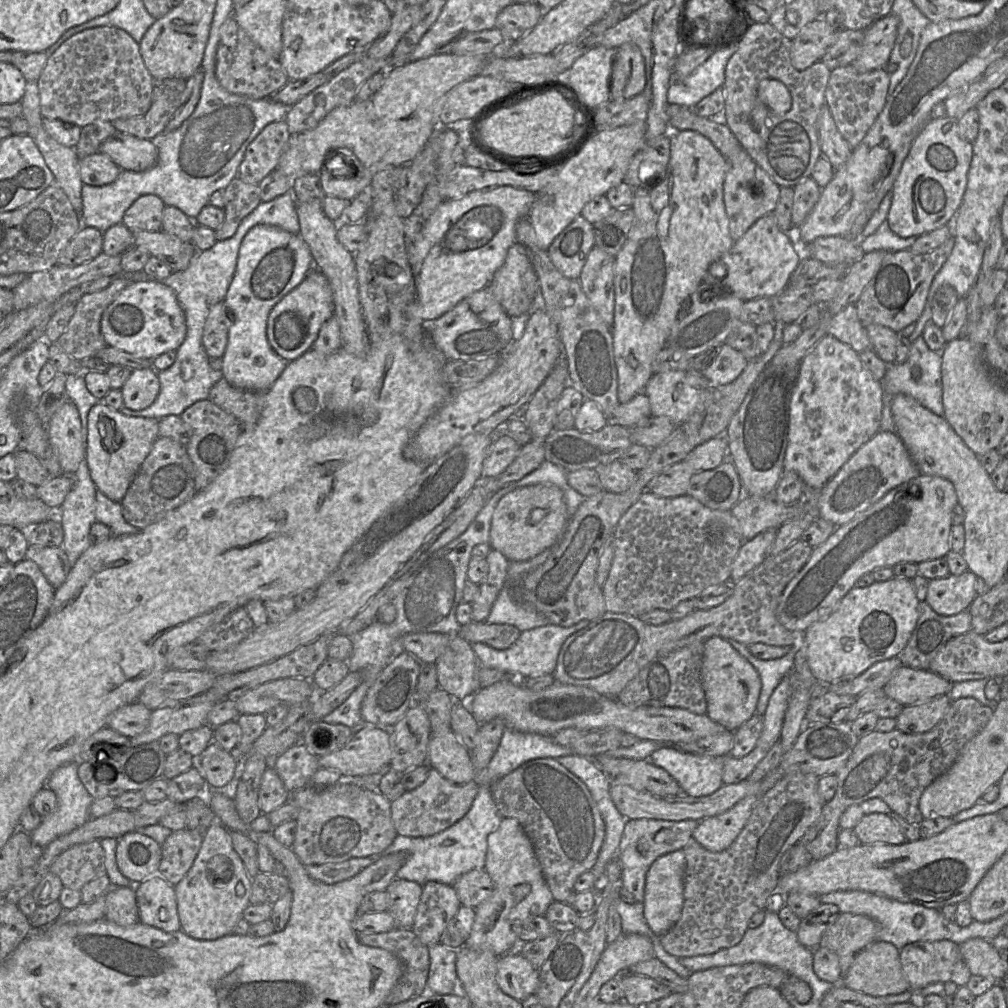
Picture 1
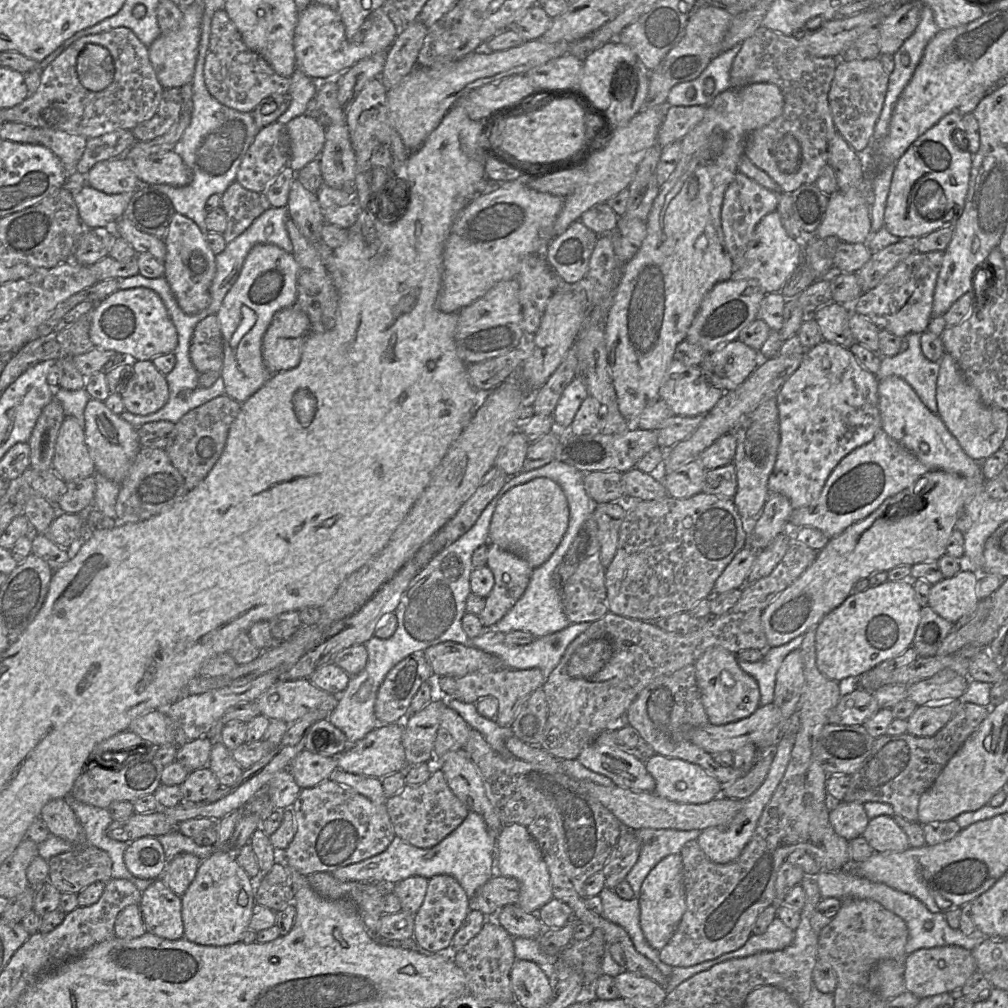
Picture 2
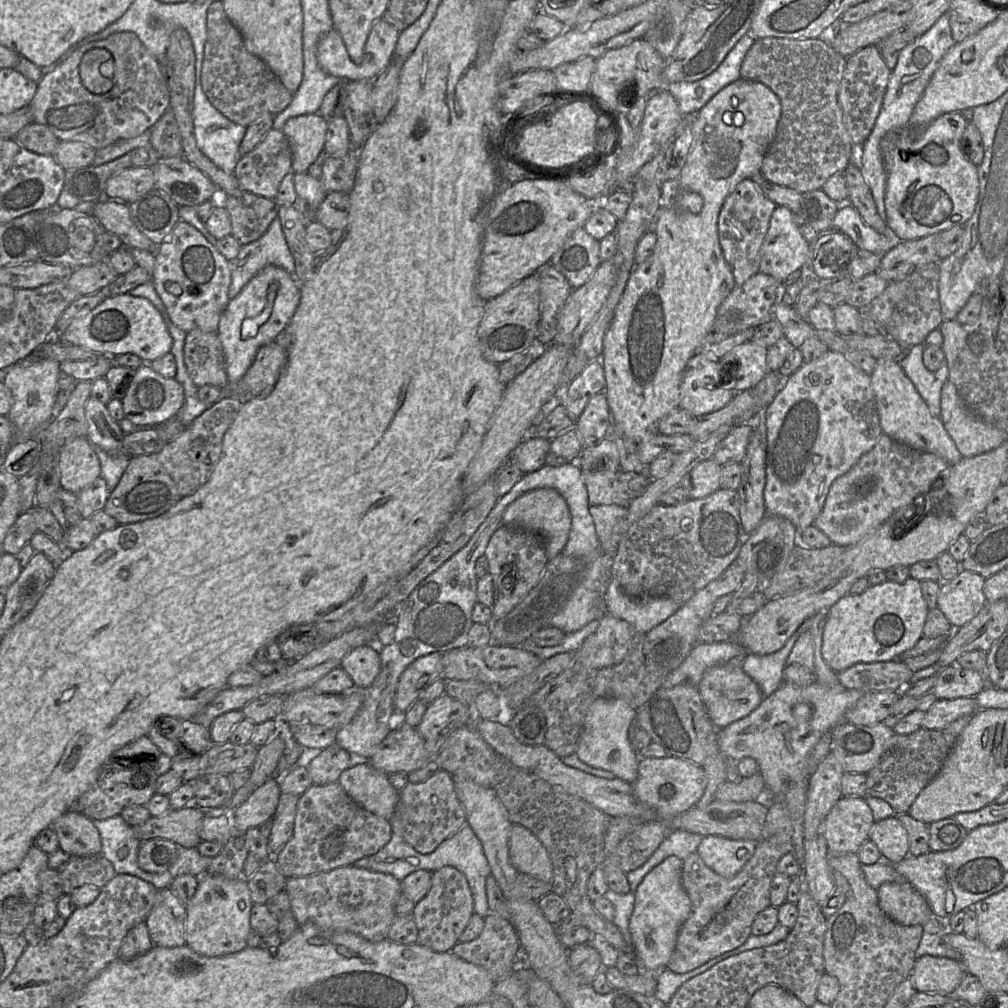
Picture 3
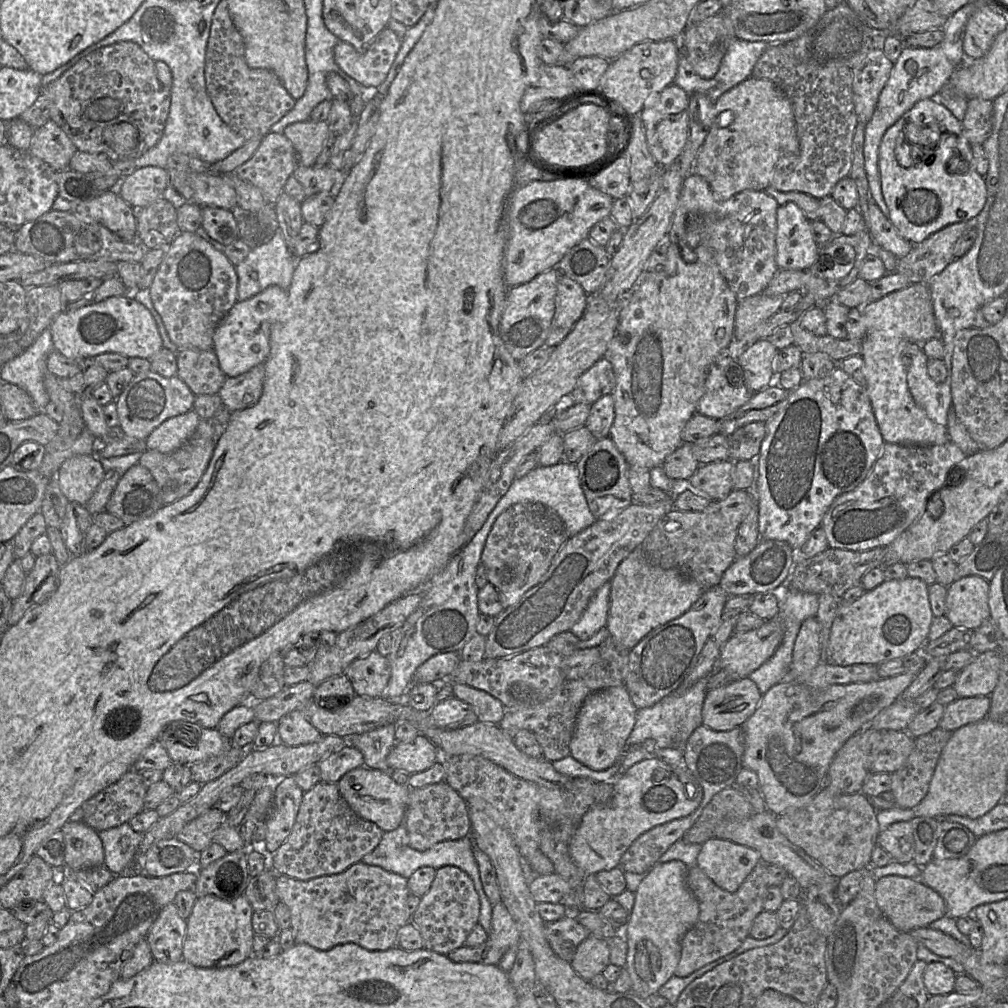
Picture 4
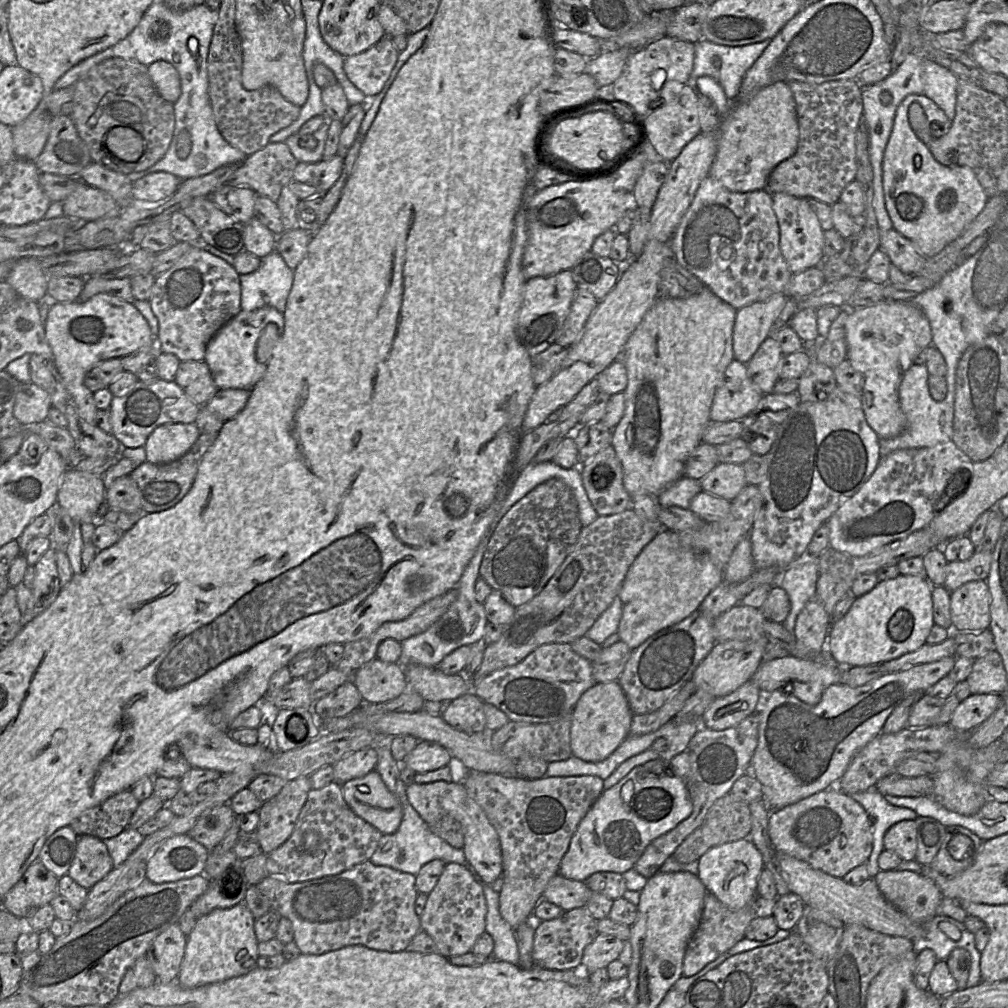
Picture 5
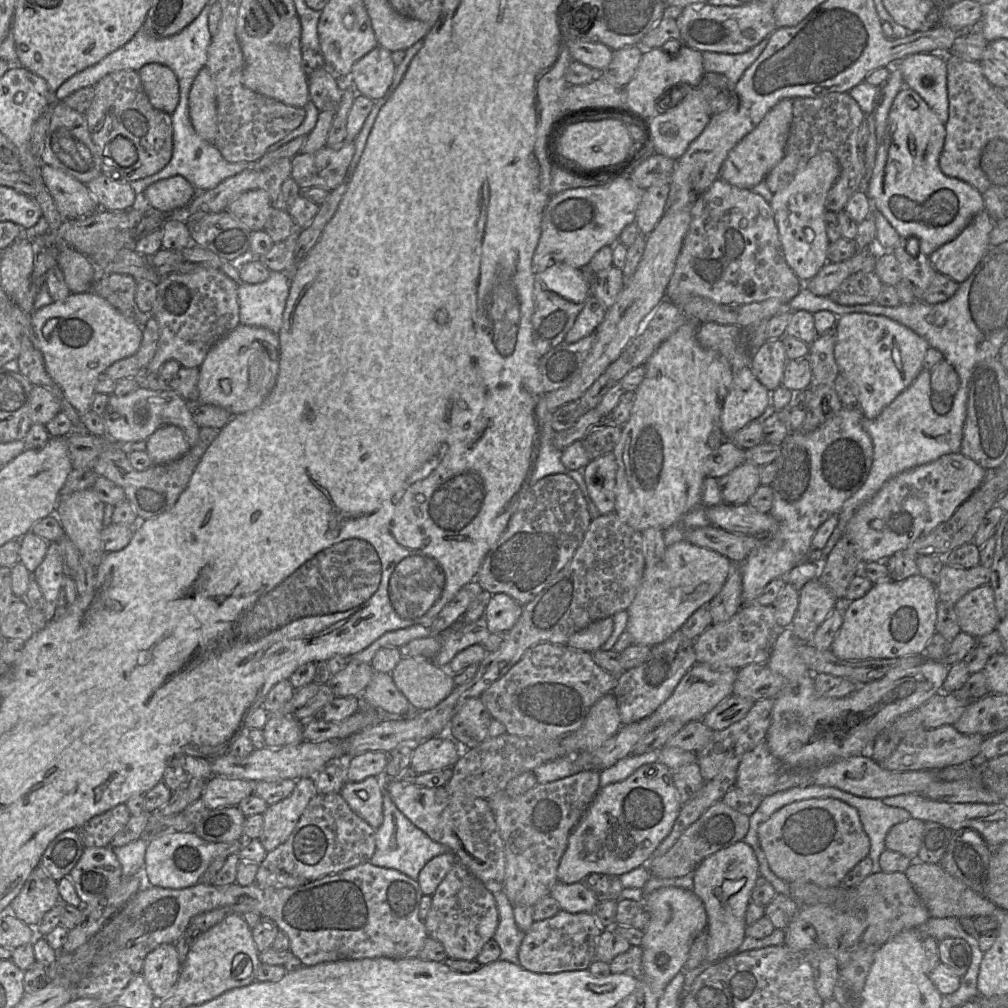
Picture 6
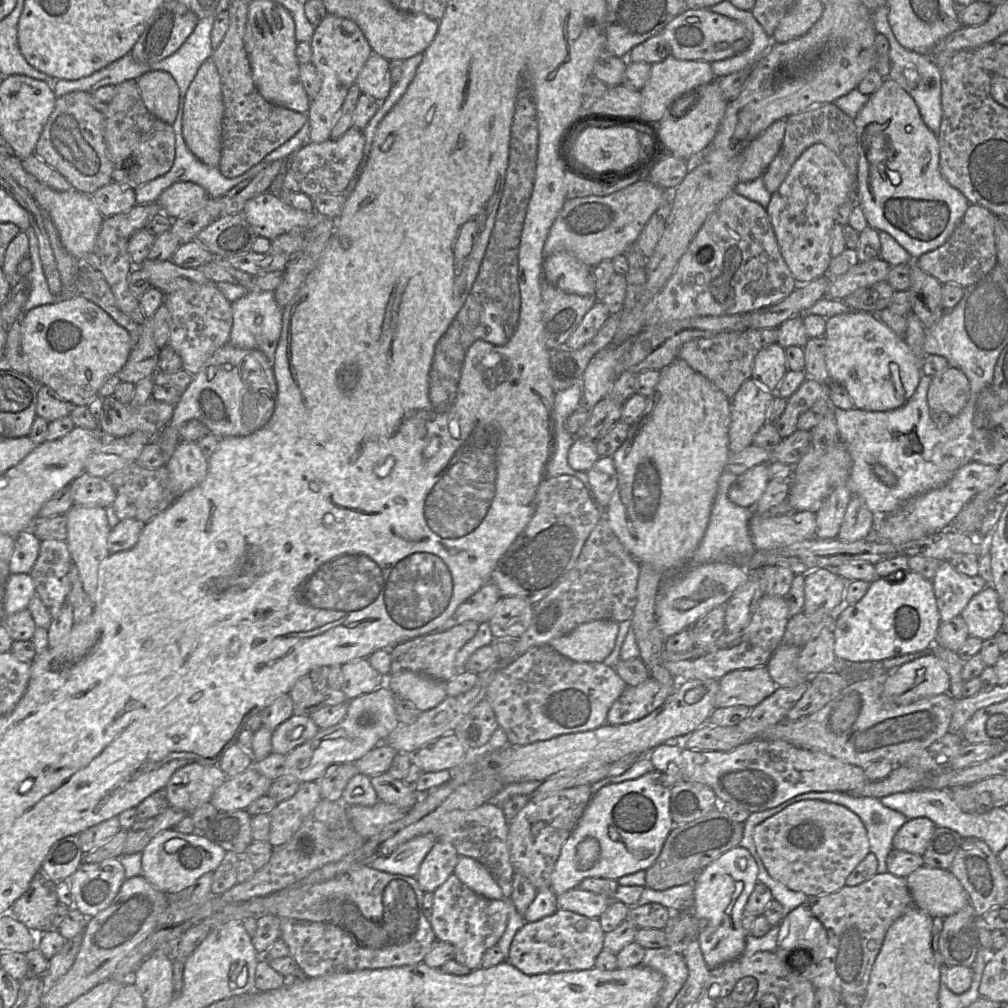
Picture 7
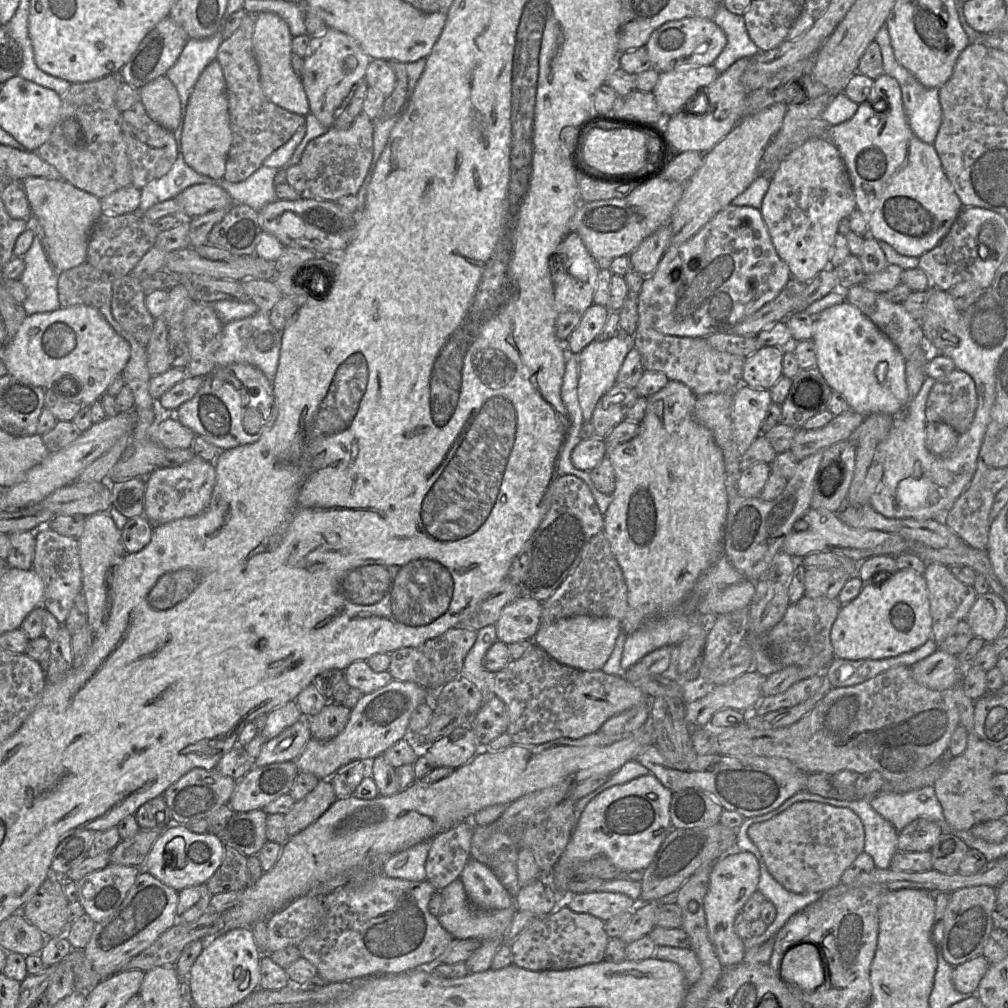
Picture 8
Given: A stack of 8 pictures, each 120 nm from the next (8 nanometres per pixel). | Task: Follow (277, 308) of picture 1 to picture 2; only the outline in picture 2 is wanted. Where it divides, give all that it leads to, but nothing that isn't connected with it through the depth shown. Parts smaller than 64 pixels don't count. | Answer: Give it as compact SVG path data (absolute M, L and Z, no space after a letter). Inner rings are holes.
M297 305L279 310L272 318L262 340L262 354L270 374L290 370L300 362L303 345L311 332L307 314Z

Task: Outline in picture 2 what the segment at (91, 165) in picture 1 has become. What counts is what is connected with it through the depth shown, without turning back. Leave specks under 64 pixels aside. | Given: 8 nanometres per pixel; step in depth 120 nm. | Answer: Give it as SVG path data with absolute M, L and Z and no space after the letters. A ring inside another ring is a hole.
M120 156L96 163L86 174L86 184L106 194L119 194L123 192L136 192L139 188L151 186L144 184L137 177L131 160Z

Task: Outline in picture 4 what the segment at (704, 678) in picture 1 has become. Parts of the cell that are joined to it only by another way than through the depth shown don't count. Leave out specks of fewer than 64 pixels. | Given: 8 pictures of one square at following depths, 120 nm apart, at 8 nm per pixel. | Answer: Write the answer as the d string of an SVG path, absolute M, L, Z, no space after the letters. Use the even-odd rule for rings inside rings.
M749 677L708 690L702 709L702 723L714 731L740 727L756 711L761 698L757 685Z

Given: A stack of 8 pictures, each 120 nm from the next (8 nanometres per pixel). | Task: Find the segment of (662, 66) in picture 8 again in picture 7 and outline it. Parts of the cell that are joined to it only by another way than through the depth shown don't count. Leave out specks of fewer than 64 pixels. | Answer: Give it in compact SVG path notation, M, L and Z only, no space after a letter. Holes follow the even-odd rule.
M687 8L665 26L662 34L670 46L670 54L678 60L702 60L709 63L721 61L744 52L752 43L752 33L743 23L714 13L708 8Z

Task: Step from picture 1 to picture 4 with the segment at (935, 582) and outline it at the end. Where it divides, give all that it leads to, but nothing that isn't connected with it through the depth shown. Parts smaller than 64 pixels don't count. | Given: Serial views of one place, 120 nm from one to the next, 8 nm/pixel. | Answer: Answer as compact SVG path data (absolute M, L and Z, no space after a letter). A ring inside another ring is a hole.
M981 576L957 578L947 587L945 616L953 627L974 630L990 618L989 581Z

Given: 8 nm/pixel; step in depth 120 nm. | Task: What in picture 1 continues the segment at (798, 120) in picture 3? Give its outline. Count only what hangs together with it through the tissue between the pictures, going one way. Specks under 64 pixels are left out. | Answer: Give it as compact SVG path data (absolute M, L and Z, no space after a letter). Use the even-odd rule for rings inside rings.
M769 22L753 23L734 55L728 61L725 71L726 124L743 149L773 179L779 187L794 188L804 179L811 177L815 164L822 156L818 135L818 117L826 103L825 91L831 70L820 60L809 68L796 70L790 60L792 40L782 35ZM764 79L776 79L785 84L792 97L791 109L779 115L758 99L757 89Z

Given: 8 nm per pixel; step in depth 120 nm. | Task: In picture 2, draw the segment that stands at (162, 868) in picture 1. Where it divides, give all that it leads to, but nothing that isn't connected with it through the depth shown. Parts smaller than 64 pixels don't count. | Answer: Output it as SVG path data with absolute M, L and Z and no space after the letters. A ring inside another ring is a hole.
M190 853L178 854L162 874L162 880L177 895L182 896L194 880L201 859Z

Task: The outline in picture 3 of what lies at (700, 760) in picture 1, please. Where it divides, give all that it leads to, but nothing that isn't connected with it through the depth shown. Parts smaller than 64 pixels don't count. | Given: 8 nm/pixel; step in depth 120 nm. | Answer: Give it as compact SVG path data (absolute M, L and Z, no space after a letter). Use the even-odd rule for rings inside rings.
M672 756L640 757L638 776L631 784L636 798L652 807L658 815L658 820L669 820L694 807L703 796L706 786L707 776L701 766Z

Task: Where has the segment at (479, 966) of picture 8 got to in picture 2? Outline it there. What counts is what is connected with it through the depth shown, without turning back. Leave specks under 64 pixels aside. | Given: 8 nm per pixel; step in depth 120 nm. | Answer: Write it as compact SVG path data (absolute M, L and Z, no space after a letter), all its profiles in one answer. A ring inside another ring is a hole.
M449 875L431 877L424 901L414 915L413 936L421 951L439 953L448 948L469 910L469 898L455 878Z

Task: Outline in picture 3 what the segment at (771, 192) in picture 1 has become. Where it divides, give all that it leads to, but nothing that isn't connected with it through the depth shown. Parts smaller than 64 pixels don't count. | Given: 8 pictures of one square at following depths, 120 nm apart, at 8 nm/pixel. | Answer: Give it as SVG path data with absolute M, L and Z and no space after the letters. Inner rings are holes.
M744 179L726 198L718 216L718 235L725 261L730 266L736 285L742 285L759 272L760 249L777 205L751 179Z

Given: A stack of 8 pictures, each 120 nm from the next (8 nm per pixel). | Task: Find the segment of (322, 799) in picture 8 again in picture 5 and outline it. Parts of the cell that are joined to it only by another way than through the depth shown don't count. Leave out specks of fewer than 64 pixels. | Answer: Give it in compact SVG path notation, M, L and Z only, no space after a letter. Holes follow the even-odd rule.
M309 777L288 781L281 791L258 811L257 843L265 855L280 847L292 834L312 790Z

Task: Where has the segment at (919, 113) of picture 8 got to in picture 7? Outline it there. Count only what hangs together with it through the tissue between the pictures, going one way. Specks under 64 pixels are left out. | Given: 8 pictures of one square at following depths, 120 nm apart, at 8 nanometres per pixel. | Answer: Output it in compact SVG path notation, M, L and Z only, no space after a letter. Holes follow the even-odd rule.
M883 5L873 12L876 33L884 35L889 42L890 70L888 78L894 80L914 99L927 127L936 135L942 121L941 68L929 56L904 48L896 39L888 22L888 7Z

